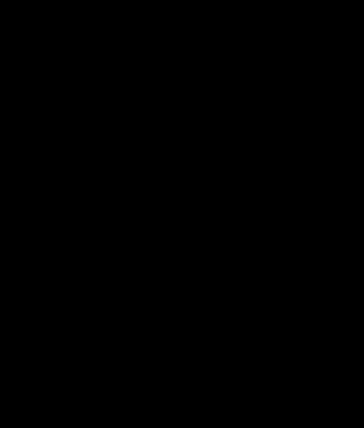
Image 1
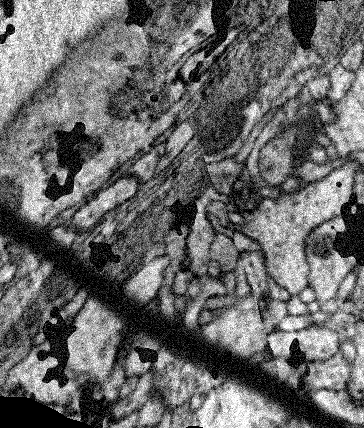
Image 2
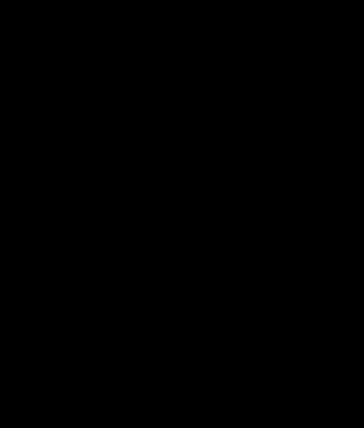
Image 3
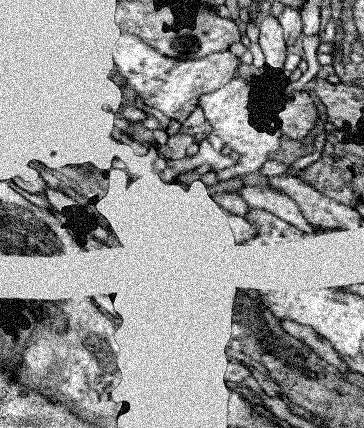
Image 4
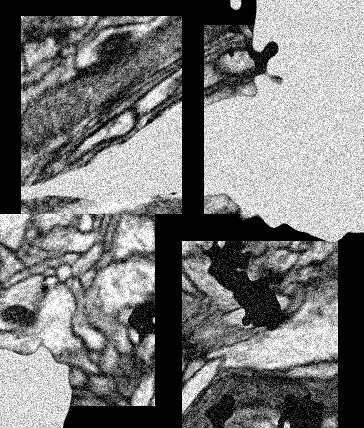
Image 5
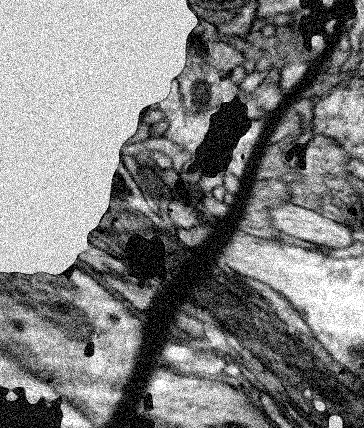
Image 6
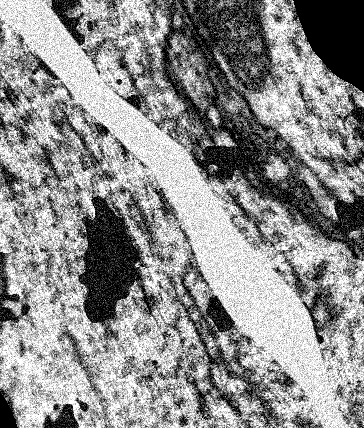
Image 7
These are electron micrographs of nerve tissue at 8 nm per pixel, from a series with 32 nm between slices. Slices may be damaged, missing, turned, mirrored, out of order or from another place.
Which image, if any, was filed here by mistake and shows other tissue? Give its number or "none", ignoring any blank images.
7

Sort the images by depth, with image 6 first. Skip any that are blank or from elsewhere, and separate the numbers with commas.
6, 5, 2, 4

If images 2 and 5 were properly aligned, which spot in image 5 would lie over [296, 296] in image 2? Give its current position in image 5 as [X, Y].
[58, 281]

